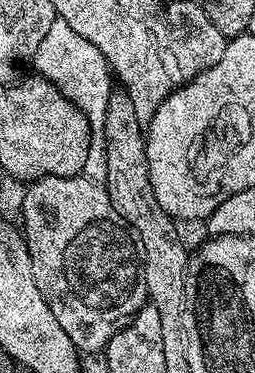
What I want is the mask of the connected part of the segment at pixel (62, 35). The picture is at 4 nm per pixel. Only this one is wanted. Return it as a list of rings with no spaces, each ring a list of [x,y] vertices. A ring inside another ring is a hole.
[[[58,19],[52,20],[49,31],[45,31],[45,39],[41,39],[41,47],[37,47],[33,58],[34,72],[44,77],[46,81],[56,85],[76,107],[85,115],[91,125],[89,139],[89,155],[85,159],[82,176],[91,181],[105,182],[106,179],[106,133],[103,130],[106,109],[109,107],[109,97],[113,90],[113,74],[107,60],[89,43],[89,39],[81,39],[69,23]]]

